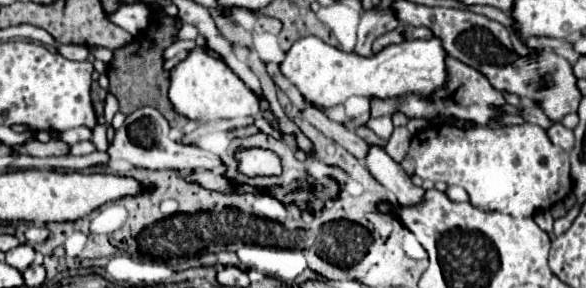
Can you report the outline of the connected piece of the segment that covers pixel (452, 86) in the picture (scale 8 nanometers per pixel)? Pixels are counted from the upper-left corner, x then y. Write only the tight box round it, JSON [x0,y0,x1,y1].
[371,57,505,125]

